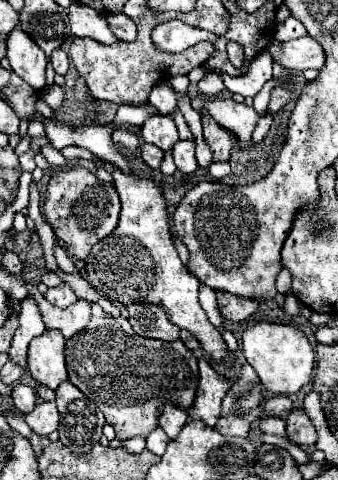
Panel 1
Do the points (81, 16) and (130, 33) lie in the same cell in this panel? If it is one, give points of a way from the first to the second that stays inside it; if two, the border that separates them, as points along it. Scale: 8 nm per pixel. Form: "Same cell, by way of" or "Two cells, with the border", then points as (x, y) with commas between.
Two cells, with the border (105, 15), (106, 21), (108, 22), (108, 25), (110, 26), (112, 33), (114, 35), (117, 35), (119, 40)

